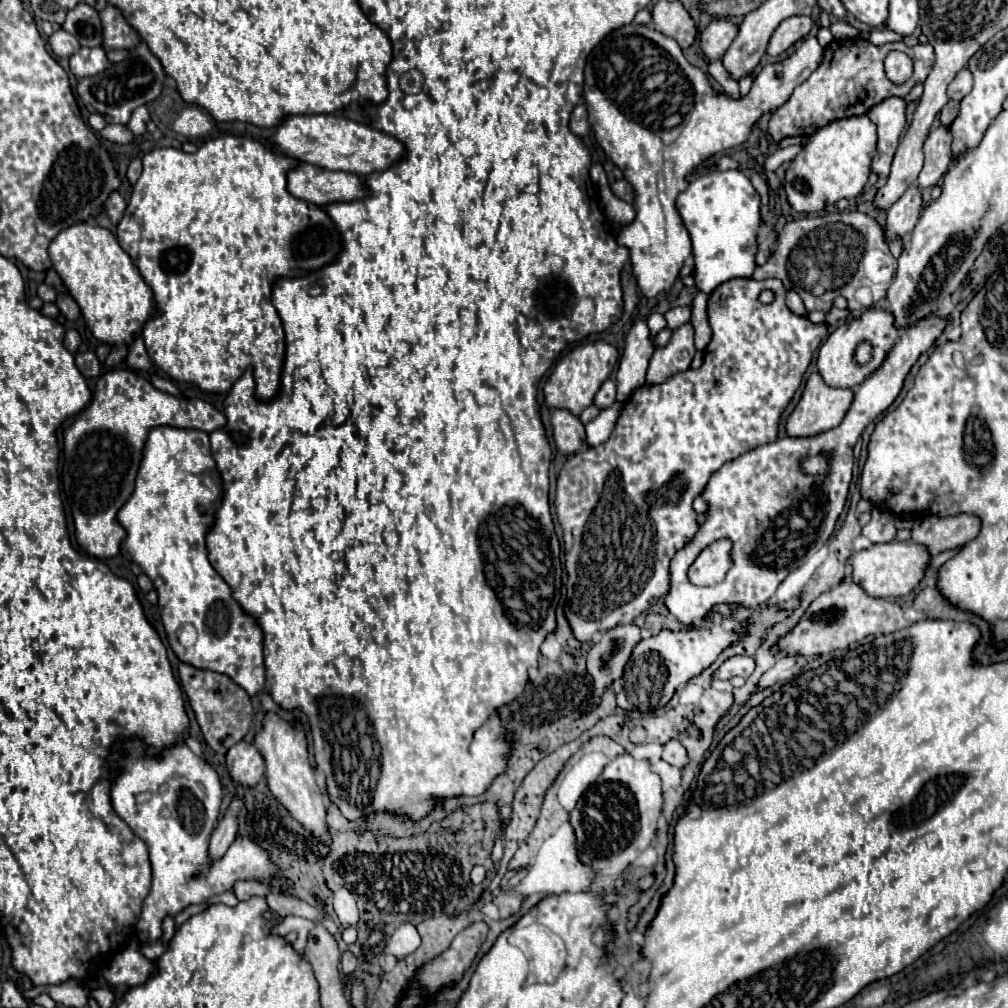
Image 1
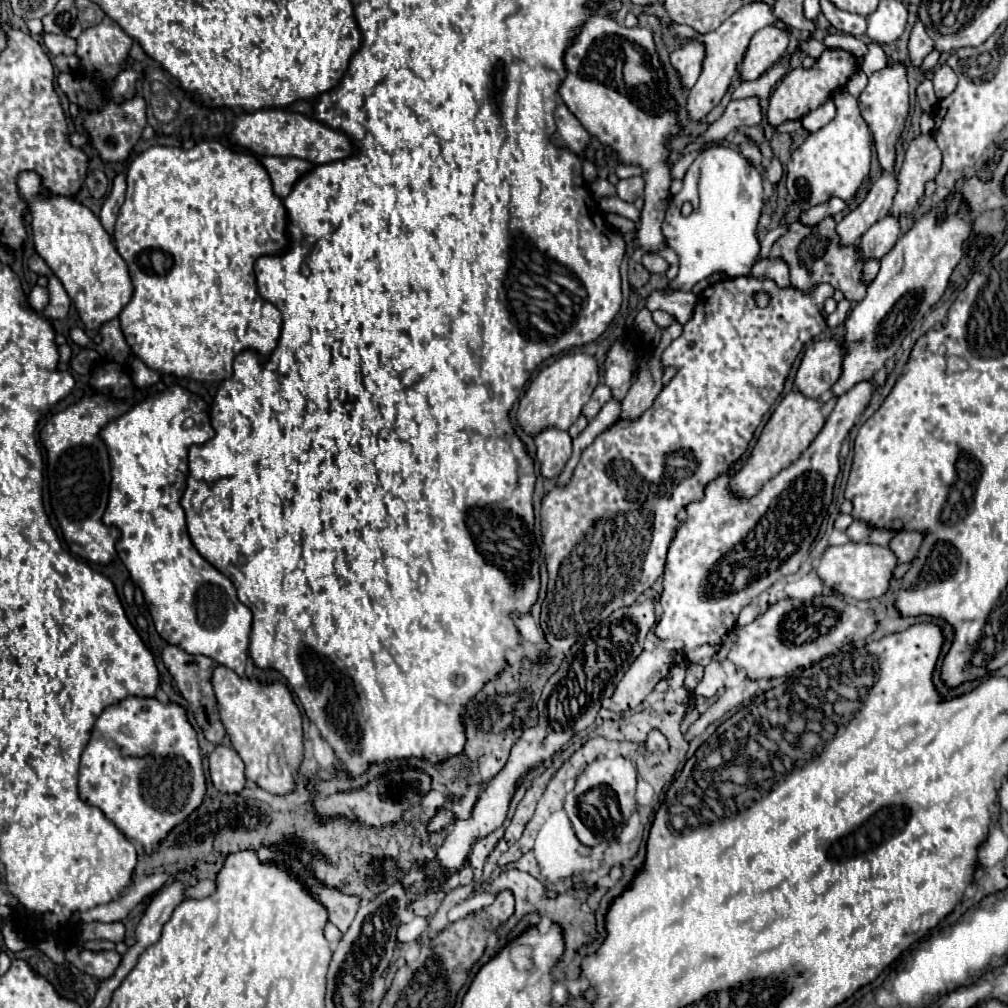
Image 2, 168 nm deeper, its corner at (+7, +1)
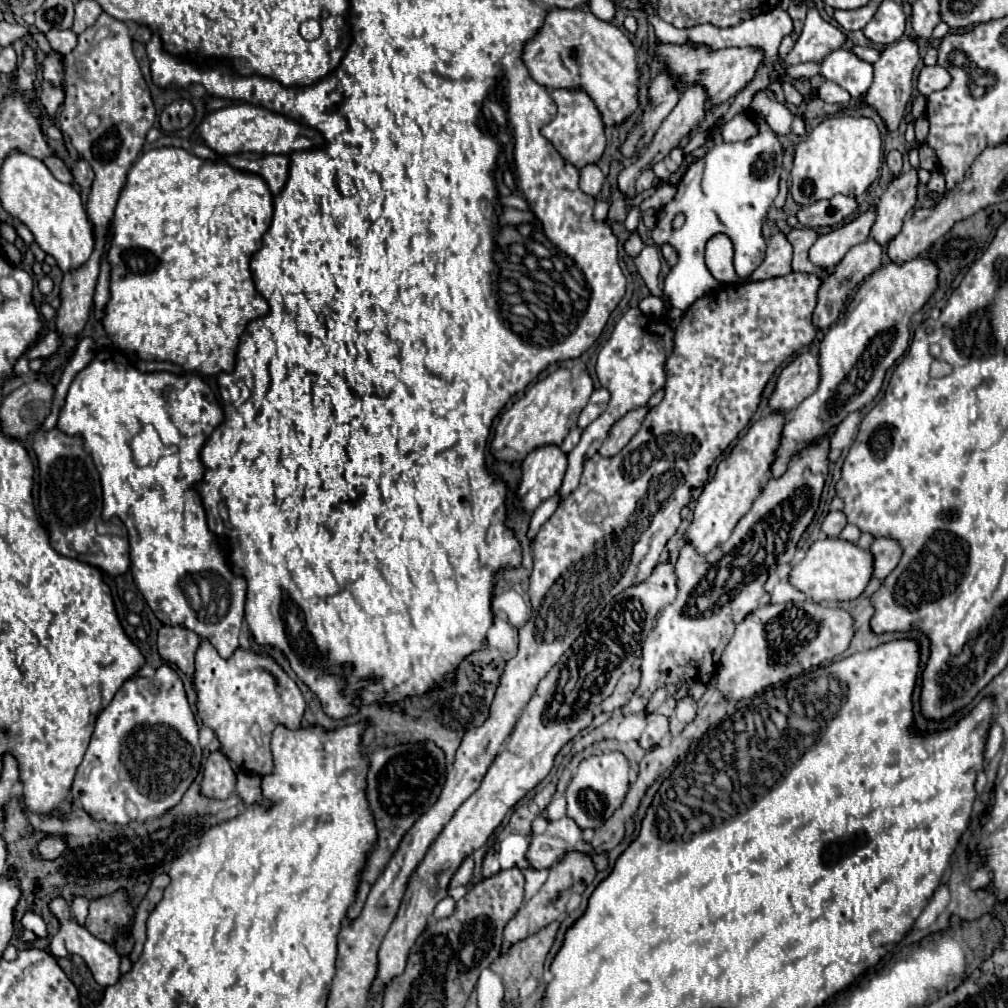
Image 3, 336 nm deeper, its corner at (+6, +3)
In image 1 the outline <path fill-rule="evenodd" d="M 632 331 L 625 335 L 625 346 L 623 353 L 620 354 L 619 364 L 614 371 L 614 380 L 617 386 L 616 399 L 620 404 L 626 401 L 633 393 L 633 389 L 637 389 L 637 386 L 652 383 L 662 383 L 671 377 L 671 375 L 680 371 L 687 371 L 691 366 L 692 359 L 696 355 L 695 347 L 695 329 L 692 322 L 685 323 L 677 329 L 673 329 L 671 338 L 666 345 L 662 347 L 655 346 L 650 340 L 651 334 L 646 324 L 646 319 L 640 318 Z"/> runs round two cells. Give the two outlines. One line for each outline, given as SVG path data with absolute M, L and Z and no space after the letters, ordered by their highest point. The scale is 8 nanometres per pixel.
M646 319L640 320L630 333L625 333L624 350L613 375L617 386L616 399L620 404L632 395L633 389L647 382L646 374L655 345L650 340L651 334Z
M692 322L673 329L670 341L666 345L655 346L650 357L646 381L648 384L662 383L675 373L687 371L696 352Z

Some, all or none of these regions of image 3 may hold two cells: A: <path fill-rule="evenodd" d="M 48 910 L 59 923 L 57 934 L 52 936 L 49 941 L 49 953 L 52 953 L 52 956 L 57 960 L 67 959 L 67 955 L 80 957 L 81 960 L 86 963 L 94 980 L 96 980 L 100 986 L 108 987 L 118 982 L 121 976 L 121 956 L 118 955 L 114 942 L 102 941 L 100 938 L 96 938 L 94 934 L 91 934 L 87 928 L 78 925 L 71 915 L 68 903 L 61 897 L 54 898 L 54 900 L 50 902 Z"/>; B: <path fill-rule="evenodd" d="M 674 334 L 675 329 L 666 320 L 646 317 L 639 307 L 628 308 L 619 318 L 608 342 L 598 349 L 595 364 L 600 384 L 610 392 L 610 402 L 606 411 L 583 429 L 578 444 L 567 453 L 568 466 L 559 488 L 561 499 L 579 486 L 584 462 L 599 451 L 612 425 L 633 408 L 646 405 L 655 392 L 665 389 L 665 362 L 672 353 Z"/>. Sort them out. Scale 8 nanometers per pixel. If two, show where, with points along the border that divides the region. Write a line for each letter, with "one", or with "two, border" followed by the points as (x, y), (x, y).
A: one
B: one

